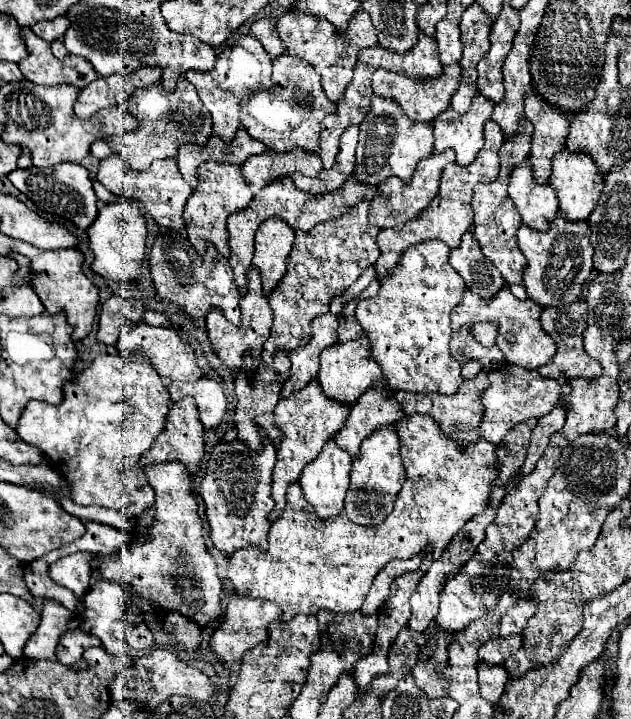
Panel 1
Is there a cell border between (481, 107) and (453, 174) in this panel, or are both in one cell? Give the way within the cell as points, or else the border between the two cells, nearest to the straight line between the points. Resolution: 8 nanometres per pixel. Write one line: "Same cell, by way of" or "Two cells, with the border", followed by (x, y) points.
Two cells, with the border (453, 162), (462, 167), (472, 164), (472, 161), (476, 159), (485, 143), (484, 125), (486, 121), (491, 120)

